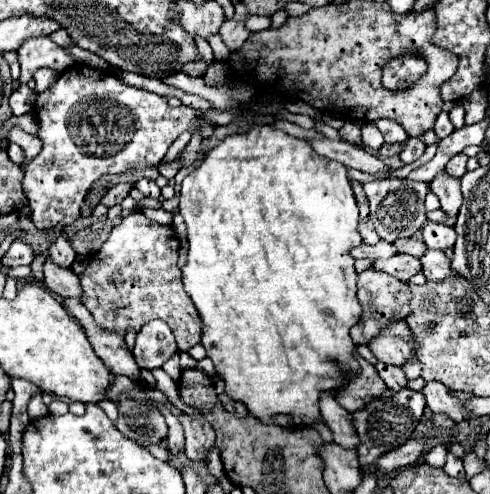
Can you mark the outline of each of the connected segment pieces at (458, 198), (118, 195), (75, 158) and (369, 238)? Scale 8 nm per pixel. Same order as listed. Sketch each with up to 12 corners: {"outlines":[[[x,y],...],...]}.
{"outlines":[[[446,170],[430,182],[448,214],[446,224],[454,226],[462,204],[460,180]],[[116,184],[102,198],[104,206],[120,204],[132,184]],[[66,68],[38,94],[38,230],[106,174],[158,166],[190,106]],[[362,212],[358,232],[362,242],[376,244],[380,236],[376,234],[368,214]]]}

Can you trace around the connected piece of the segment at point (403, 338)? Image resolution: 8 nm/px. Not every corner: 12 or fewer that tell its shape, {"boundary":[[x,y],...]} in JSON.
{"boundary":[[390,320],[366,346],[396,366],[416,354],[404,320]]}

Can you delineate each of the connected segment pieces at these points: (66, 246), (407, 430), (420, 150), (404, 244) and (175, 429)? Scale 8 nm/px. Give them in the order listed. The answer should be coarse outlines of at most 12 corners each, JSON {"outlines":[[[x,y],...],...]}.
{"outlines":[[[58,232],[50,244],[52,262],[70,268],[76,252],[66,232]],[[390,388],[352,414],[358,462],[406,444],[426,408],[422,392]],[[408,138],[400,160],[404,164],[418,160],[426,144],[422,138]],[[414,238],[396,240],[394,248],[398,252],[420,256],[426,250],[422,240]],[[170,412],[164,414],[168,424],[168,448],[184,448],[182,424]]]}

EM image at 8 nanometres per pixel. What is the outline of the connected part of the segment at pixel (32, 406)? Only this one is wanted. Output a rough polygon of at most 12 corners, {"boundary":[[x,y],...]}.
{"boundary":[[34,396],[28,404],[32,420],[48,414],[42,396]]}

